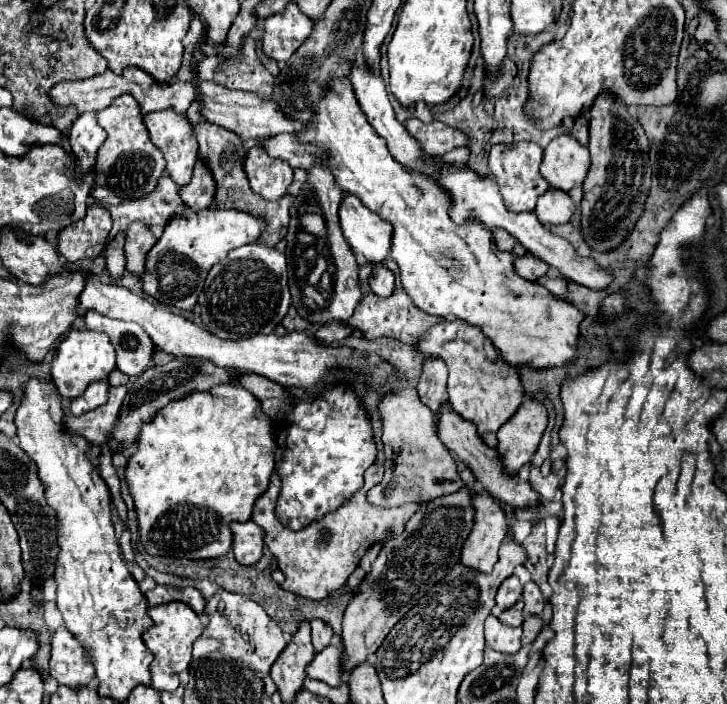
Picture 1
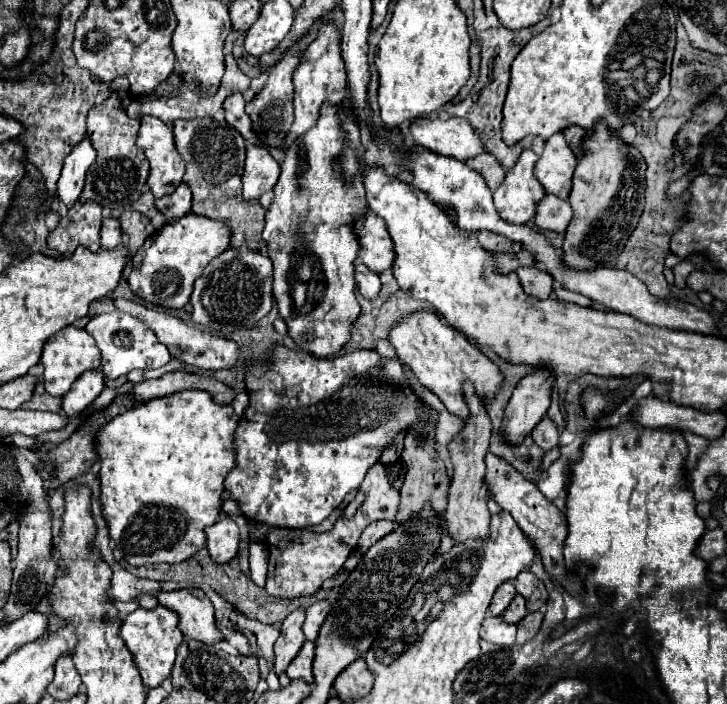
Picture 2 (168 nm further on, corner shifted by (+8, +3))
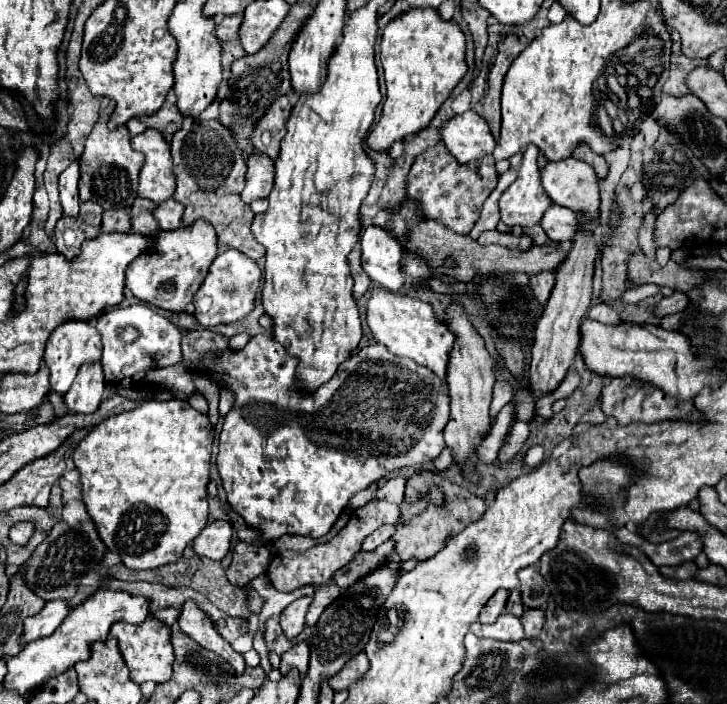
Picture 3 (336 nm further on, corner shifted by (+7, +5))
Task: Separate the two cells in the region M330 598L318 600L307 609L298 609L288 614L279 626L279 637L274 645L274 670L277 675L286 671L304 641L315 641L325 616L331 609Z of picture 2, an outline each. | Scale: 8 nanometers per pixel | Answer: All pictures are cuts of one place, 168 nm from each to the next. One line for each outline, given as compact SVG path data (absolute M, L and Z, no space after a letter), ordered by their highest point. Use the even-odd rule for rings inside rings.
M330 598L318 600L305 609L306 619L303 624L303 634L306 640L315 641L317 632L321 624L324 623L325 616L328 616L331 609L332 600Z
M305 609L294 610L288 614L279 626L279 637L274 645L274 670L277 675L286 671L286 667L294 660L306 638L303 624L306 619Z

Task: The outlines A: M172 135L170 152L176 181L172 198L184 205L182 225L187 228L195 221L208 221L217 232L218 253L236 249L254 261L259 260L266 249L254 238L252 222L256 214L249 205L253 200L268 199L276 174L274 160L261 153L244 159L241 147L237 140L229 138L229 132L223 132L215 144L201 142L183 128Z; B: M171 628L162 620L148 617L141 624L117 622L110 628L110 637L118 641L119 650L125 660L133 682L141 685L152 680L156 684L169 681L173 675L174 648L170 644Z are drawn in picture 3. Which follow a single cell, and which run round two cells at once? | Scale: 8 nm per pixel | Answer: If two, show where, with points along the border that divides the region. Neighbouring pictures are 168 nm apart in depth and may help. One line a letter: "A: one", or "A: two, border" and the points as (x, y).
A: two, border (246, 159), (244, 186), (240, 192), (240, 198), (249, 204)
B: one

